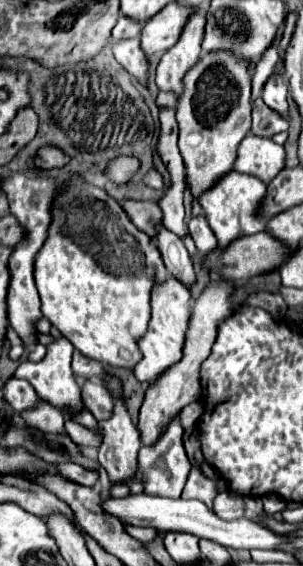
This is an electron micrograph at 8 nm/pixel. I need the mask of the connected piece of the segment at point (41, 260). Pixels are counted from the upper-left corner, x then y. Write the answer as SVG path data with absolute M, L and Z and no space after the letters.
M72 175L64 185L62 189L58 191L58 195L54 197L52 201L52 221L50 221L50 227L48 227L48 237L46 237L46 243L42 245L42 249L38 251L36 255L36 261L34 261L34 279L36 279L36 287L38 287L38 293L40 293L40 301L42 301L42 315L86 357L90 359L96 359L104 365L112 365L112 367L128 367L132 369L138 359L142 357L140 351L138 351L138 345L136 345L136 339L144 335L146 327L148 327L148 321L150 321L150 289L156 281L164 281L166 279L166 267L162 263L162 257L160 257L160 251L156 249L156 245L152 243L152 237L146 235L144 231L138 231L134 227L134 223L130 221L130 217L124 213L124 209L120 207L120 203L106 191L106 189L100 189L96 185L92 185L90 181L86 181L82 175Z

